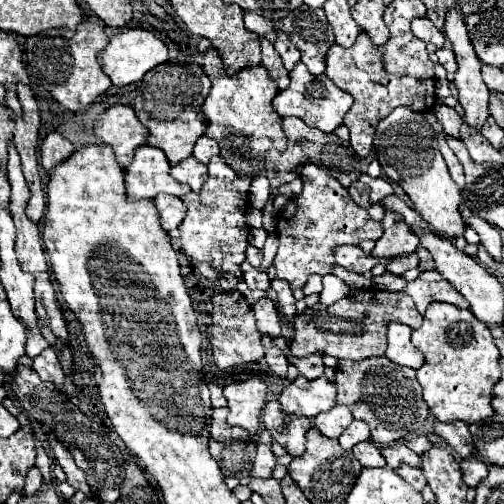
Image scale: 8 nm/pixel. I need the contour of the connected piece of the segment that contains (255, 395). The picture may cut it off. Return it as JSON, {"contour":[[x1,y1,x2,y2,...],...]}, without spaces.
{"contour":[[253,377,243,383,231,383,223,387,223,395,229,401,227,423,243,427,249,433,257,433,259,419,267,403,267,385]]}

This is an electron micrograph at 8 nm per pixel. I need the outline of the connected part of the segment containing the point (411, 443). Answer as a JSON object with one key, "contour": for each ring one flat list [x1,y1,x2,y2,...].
{"contour":[[415,435,411,439,407,439,405,443,409,449,413,449,417,455,423,455,425,451,429,451,433,447,433,443,427,439,427,435]]}

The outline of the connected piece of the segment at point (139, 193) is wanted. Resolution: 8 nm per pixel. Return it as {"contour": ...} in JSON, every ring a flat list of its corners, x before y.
{"contour":[[141,145,135,151,133,163,125,169,127,199,155,199,159,193,183,197,191,187,181,185,169,175,169,161,161,149]]}

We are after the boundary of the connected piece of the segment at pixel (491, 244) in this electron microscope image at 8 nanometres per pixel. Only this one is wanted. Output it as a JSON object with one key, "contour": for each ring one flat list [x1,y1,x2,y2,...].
{"contour":[[461,205,461,215,463,215,465,223,479,233,481,245,495,257,495,261,501,261,503,259,503,241,501,241,499,231,491,223,487,223,485,219,473,215,465,205]]}

